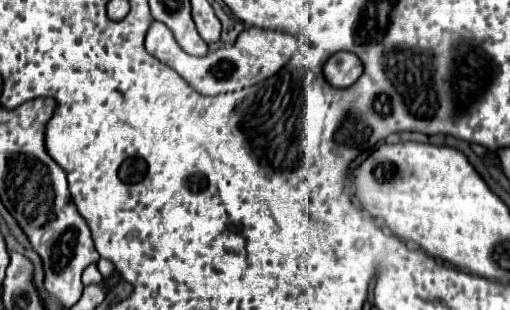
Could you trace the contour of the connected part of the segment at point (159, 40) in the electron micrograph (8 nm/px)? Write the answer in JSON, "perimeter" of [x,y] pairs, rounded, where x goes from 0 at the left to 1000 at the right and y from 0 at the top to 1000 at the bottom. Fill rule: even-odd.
{"perimeter":[[[300,68],[300,81],[292,87],[292,106],[284,119],[284,158],[288,158],[288,171],[296,171],[312,197],[320,197],[324,210],[343,223],[386,300],[429,306],[429,300],[449,300],[449,294],[465,294],[465,287],[500,274],[531,242],[539,242],[578,171],[582,132],[575,113],[563,113],[551,100],[516,100],[508,87],[488,87],[488,94],[473,100],[473,113],[465,119],[465,139],[457,139],[449,152],[433,152],[418,171],[406,171],[402,184],[378,184],[378,177],[367,177],[347,145],[335,100],[320,74]]]}

